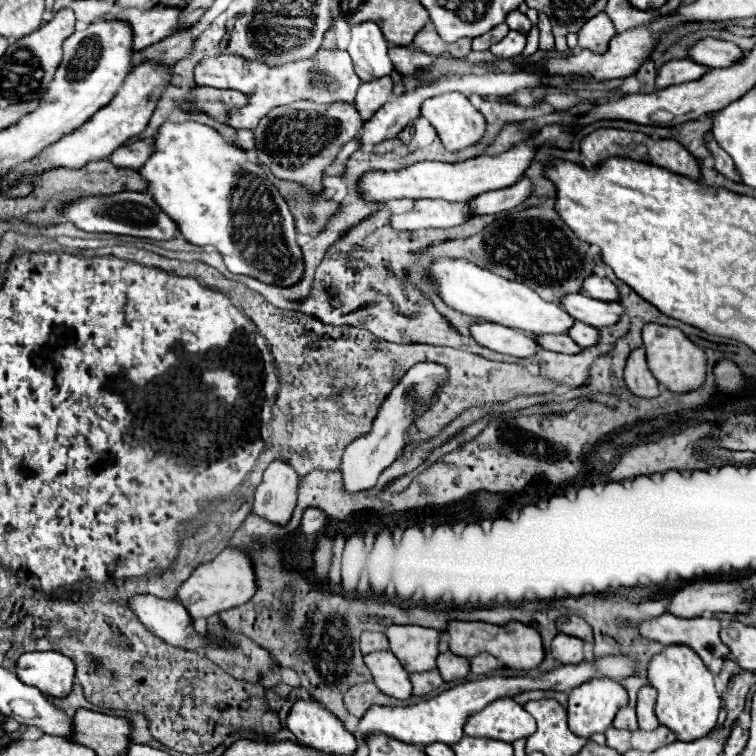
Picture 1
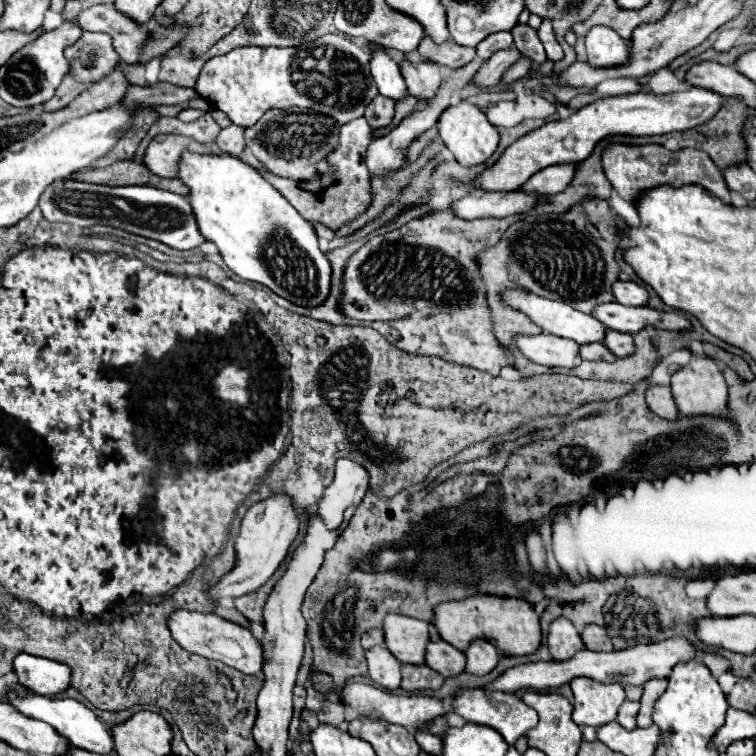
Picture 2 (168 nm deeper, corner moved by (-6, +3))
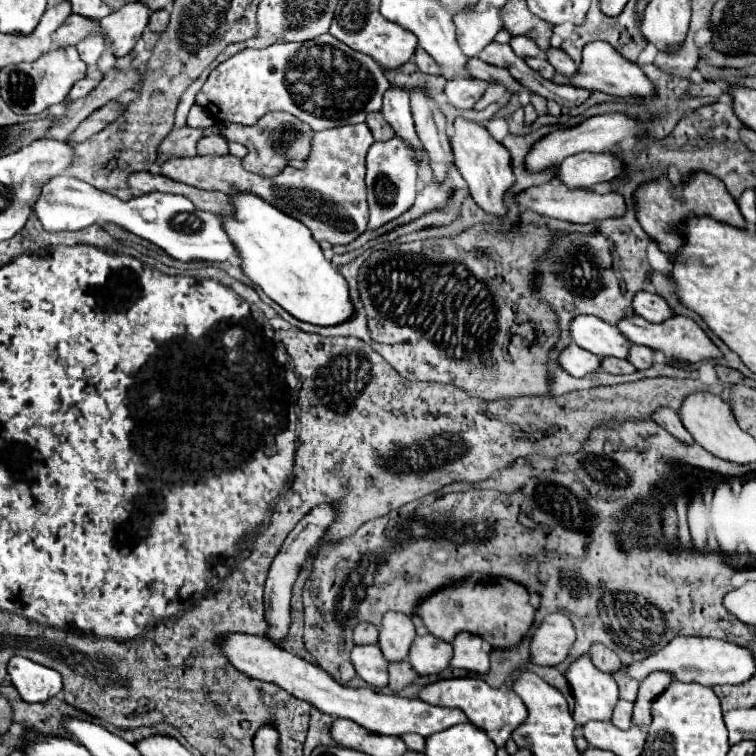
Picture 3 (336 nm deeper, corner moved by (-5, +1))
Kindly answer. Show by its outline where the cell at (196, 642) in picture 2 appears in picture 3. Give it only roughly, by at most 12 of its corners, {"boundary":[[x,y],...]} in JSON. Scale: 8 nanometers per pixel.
{"boundary":[[227,635],[229,661],[379,735],[469,723],[459,709],[335,683],[271,641]]}

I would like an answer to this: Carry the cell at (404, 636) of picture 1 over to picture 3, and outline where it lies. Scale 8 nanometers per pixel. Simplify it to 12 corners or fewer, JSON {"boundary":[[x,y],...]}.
{"boundary":[[389,611],[377,645],[387,661],[407,659],[413,639],[409,615]]}

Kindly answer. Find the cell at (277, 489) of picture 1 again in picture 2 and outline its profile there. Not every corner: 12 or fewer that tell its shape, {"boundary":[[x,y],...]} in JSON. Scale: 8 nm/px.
{"boundary":[[288,493],[254,503],[212,601],[256,593],[298,535]]}

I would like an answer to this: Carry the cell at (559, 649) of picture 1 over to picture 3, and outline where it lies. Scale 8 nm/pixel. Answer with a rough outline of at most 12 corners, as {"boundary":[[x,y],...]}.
{"boundary":[[563,613],[547,615],[531,637],[531,663],[559,665],[575,641]]}

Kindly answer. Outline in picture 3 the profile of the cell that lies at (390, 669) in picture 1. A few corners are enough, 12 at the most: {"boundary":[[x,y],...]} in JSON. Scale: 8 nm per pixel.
{"boundary":[[355,645],[351,663],[365,683],[387,687],[387,659],[377,645]]}

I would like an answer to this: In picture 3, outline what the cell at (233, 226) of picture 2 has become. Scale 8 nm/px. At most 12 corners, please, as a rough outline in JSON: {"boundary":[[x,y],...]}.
{"boundary":[[233,195],[243,273],[295,319],[353,319],[347,281],[303,223]]}

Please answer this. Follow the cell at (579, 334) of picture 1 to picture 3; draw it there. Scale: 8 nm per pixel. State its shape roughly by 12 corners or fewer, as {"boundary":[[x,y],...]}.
{"boundary":[[633,345],[627,361],[637,369],[653,365],[649,347]]}

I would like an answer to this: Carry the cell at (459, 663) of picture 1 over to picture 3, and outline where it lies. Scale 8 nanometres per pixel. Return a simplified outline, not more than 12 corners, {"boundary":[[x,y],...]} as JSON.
{"boundary":[[433,635],[417,637],[409,665],[419,675],[443,671],[451,643]]}

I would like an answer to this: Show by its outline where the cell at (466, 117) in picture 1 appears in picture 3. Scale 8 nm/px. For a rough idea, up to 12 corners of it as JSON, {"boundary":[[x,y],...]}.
{"boundary":[[455,121],[455,165],[475,203],[505,217],[509,151],[483,125]]}

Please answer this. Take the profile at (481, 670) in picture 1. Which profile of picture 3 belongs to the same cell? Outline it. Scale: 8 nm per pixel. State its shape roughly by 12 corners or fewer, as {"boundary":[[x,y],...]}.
{"boundary":[[471,633],[453,639],[453,667],[489,671],[489,647]]}

